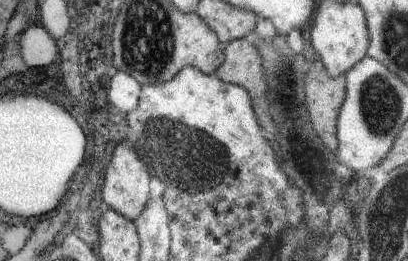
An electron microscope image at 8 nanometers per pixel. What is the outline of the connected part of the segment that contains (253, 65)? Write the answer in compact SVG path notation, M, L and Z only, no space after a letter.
M247 38L223 44L224 62L216 69L221 81L243 87L249 94L259 125L267 134L277 135L277 126L270 116L264 68L258 49Z

